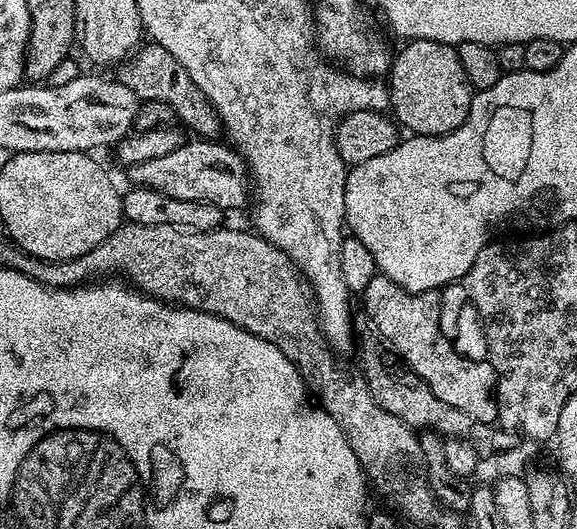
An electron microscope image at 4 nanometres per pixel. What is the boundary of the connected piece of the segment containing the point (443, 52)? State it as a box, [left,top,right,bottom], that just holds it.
[388,40,472,135]

